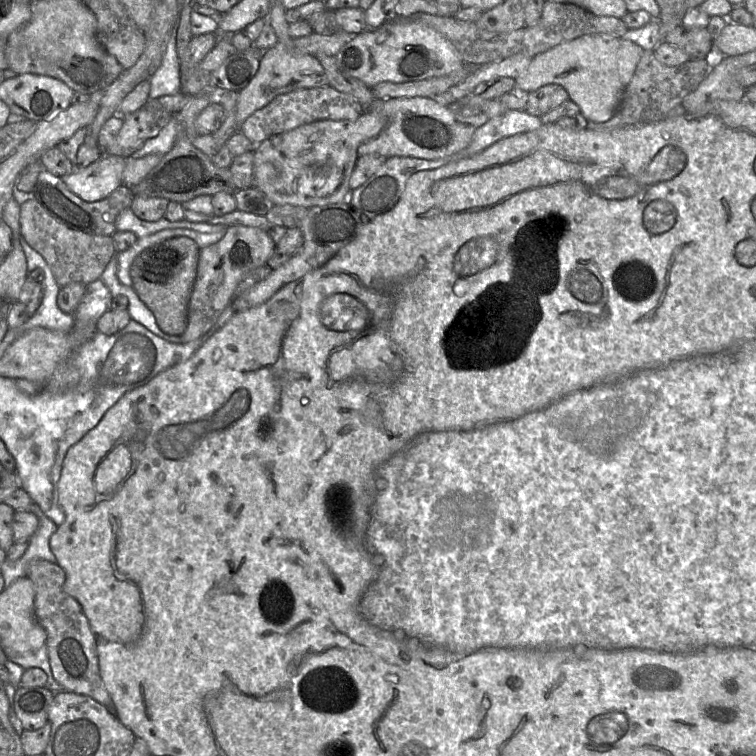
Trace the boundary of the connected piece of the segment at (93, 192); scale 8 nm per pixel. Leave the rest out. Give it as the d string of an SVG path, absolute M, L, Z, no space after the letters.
M103 155L84 168L75 168L61 177L70 191L87 202L95 202L109 196L122 185L122 173L127 158Z

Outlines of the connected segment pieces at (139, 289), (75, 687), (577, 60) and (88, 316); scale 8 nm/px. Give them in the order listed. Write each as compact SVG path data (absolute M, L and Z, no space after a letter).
M176 237L142 251L130 268L132 287L166 334L180 336L188 325L188 301L198 268L200 248L190 238Z
M38 559L30 563L26 577L34 584L35 615L47 633L45 646L55 680L64 691L89 696L116 716L116 706L100 674L95 636L80 603L64 590L64 570L57 563Z
M584 35L534 56L527 69L515 79L515 89L531 92L548 84L561 85L587 121L606 122L620 107L643 52L640 46L622 37Z
M99 278L86 284L86 293L74 314L78 319L91 320L97 324L99 318L111 310L112 299L109 289Z

